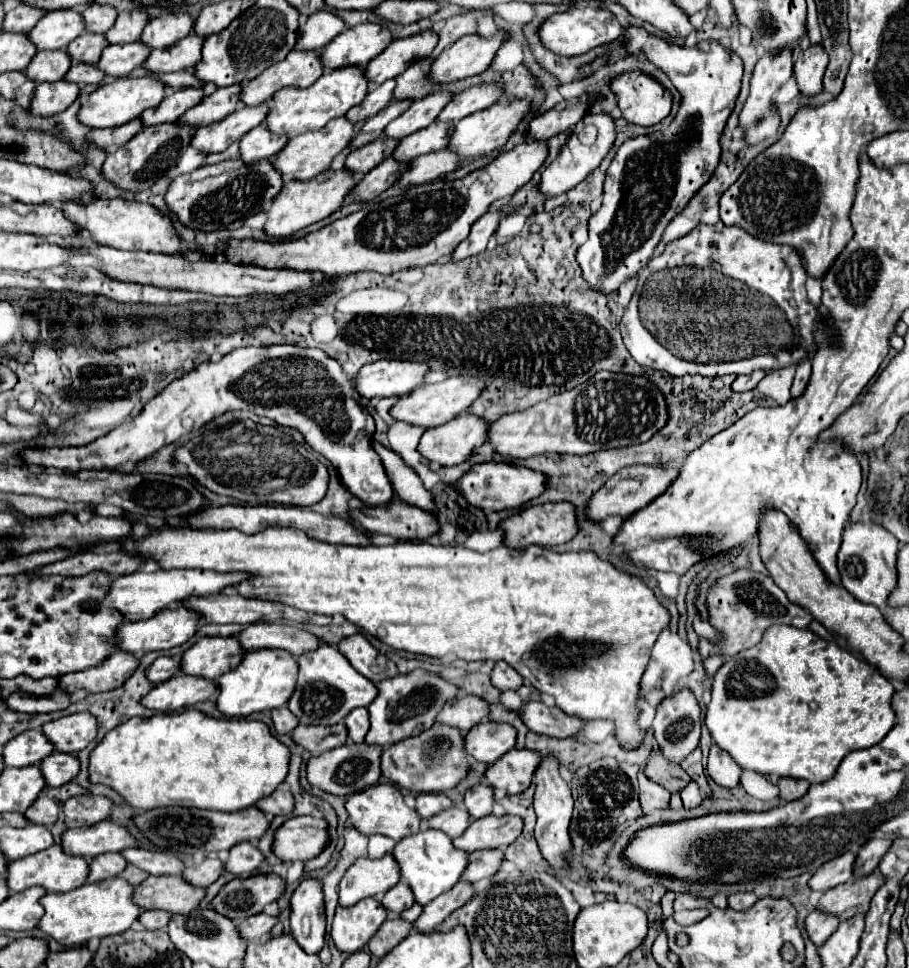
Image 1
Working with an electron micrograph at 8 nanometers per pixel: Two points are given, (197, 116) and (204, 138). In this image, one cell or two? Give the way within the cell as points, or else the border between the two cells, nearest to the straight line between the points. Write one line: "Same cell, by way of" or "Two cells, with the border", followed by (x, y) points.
Two cells, with the border (197, 127), (219, 122), (243, 105)

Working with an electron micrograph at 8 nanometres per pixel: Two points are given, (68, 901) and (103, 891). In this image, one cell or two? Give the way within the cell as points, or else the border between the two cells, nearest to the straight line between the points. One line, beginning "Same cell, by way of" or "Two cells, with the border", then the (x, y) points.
Same cell, by way of (85, 891)

